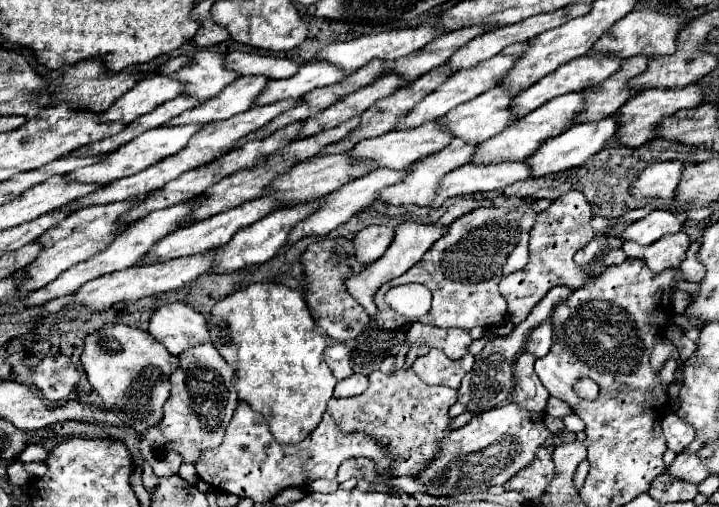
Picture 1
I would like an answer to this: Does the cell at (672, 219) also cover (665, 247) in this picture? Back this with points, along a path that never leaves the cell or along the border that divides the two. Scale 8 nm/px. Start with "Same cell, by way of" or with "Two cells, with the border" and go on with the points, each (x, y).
Two cells, with the border (623, 241), (633, 241), (637, 244), (648, 246), (659, 240), (659, 238), (669, 234), (678, 234), (681, 231)

